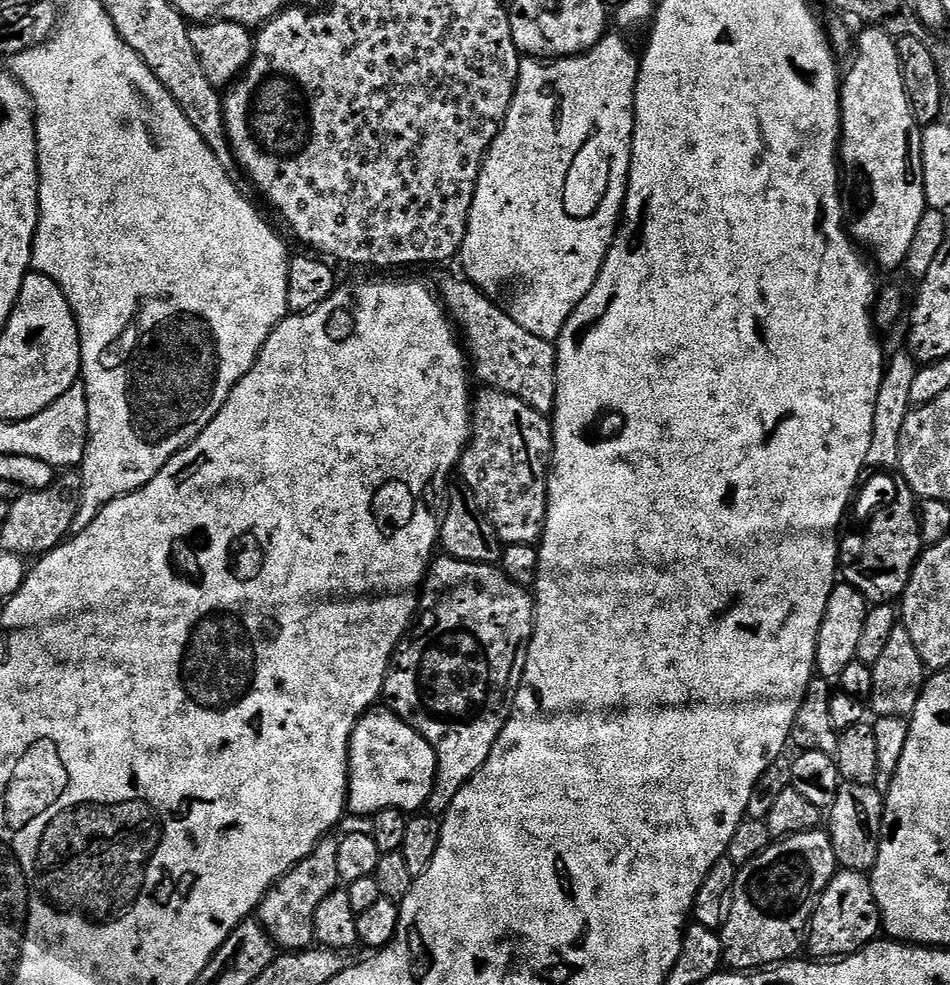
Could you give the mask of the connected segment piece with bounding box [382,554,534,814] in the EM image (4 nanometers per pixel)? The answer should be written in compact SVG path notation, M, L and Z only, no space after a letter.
M447 554L437 555L429 564L414 623L392 656L392 667L386 674L382 693L383 703L393 714L406 721L436 751L436 785L426 805L429 813L447 812L450 802L454 802L454 794L458 794L486 758L490 758L498 734L502 734L512 716L533 623L534 600L529 589L519 588L507 580L499 567L466 562Z

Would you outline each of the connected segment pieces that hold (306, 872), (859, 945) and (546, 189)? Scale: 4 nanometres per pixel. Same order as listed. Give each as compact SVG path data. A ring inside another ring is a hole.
M325 838L302 862L298 862L276 881L274 887L264 895L264 900L258 909L258 919L273 941L284 950L301 950L313 947L314 914L318 914L318 905L326 894L337 891L341 887L338 874L339 839Z
M840 870L828 883L819 900L816 901L816 910L812 914L812 922L806 937L806 948L807 951L812 951L809 953L816 958L843 958L865 948L867 944L877 939L881 932L880 911L874 898L871 879L862 872Z
M613 34L604 35L588 52L581 52L579 56L566 56L563 58L553 59L551 62L541 62L536 58L524 58L520 61L520 73L518 74L518 82L514 90L514 98L510 102L510 110L504 119L504 125L500 128L500 133L494 138L494 142L488 148L488 153L484 155L484 163L480 165L480 177L476 183L474 190L474 202L470 206L470 214L468 215L468 225L466 226L466 238L462 242L458 253L458 261L464 269L463 275L471 284L476 284L486 293L496 294L499 288L512 288L512 301L506 304L506 311L514 318L514 322L518 322L518 326L522 326L522 330L530 330L530 334L535 334L543 340L555 342L562 334L562 330L566 326L566 322L570 318L570 314L574 314L574 310L578 306L578 302L582 302L582 298L586 298L586 294L590 294L590 286L594 286L594 282L598 278L598 274L604 265L606 254L612 245L612 239L616 237L616 230L620 227L620 217L624 210L624 195L628 189L628 171L630 170L630 162L632 161L632 135L634 134L634 118L636 117L636 79L640 73L640 60L632 53L632 48L620 36L612 36Z

